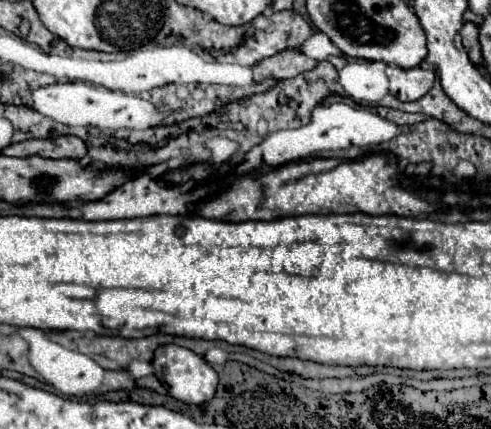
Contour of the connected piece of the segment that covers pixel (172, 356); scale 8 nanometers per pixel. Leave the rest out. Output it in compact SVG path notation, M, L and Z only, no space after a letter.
M175 344L157 348L155 360L153 360L153 370L155 370L155 376L167 386L169 394L185 404L199 406L199 404L209 402L215 396L215 388L219 382L217 372L201 356L197 356L195 352L191 352L187 348L181 348Z

